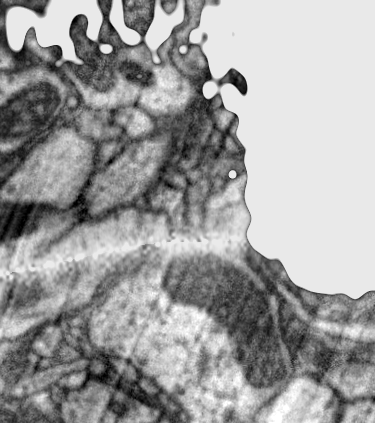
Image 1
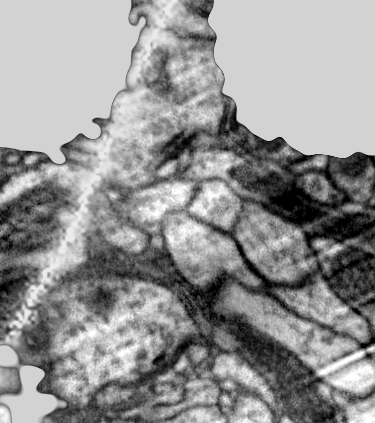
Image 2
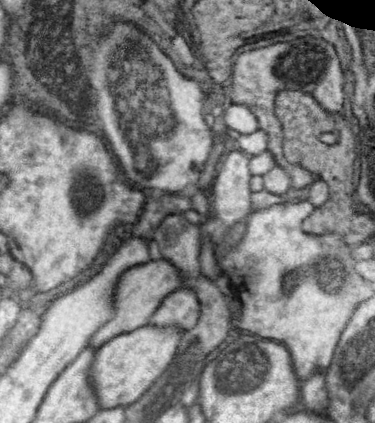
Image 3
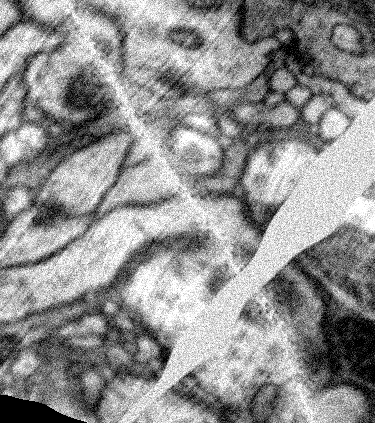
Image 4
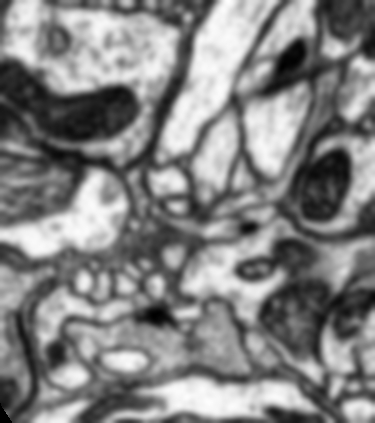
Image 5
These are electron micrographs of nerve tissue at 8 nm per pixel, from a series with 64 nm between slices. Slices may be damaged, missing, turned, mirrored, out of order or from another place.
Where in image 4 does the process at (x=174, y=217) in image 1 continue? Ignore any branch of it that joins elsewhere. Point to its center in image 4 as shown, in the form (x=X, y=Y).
(x=198, y=152)

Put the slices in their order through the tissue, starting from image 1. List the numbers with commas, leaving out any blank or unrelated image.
1, 5, 4, 3, 2

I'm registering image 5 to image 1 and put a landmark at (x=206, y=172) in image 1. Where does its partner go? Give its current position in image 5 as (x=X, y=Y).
(x=141, y=225)

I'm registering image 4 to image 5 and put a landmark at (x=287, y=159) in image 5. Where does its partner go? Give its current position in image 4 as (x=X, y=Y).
(x=108, y=128)

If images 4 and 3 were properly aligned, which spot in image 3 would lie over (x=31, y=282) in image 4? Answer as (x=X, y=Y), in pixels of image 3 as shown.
(x=30, y=383)

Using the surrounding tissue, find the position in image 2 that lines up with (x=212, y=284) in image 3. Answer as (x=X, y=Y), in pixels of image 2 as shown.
(x=178, y=165)

